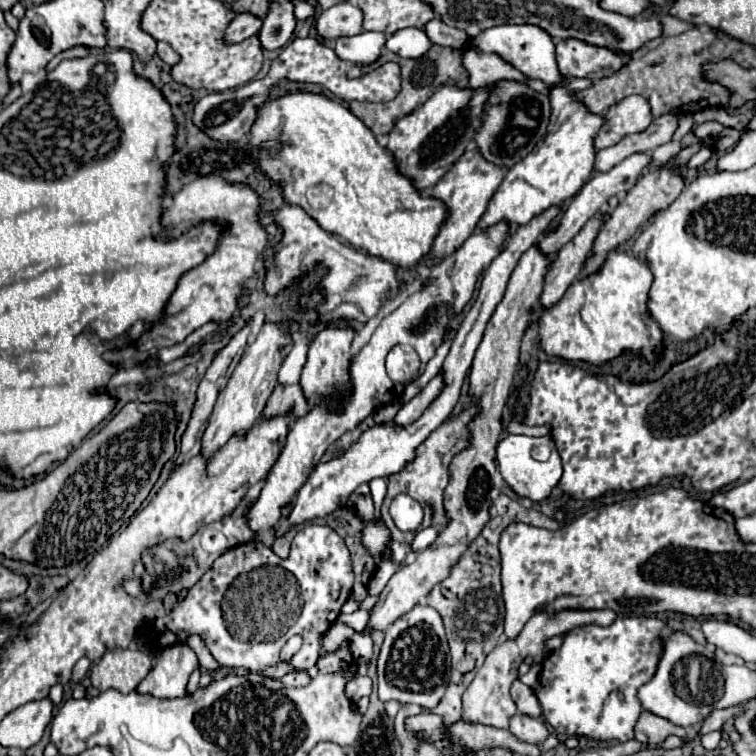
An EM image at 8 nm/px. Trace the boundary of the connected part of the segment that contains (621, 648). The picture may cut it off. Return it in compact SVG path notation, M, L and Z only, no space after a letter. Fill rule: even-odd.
M618 615L610 626L588 624L566 632L562 646L542 660L540 688L536 694L546 722L566 736L632 740L634 724L642 714L636 694L656 672L664 630L666 620L657 617ZM594 646L598 648L592 662Z

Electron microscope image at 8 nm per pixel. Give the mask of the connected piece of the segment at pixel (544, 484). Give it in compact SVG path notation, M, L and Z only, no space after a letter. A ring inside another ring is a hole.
M508 434L504 436L498 444L496 444L496 464L498 470L504 478L504 482L518 494L524 498L530 498L534 502L540 502L544 498L550 496L552 488L558 484L560 476L562 476L562 462L558 452L554 450L554 442L550 440L550 436L540 436L540 438L532 438L532 436L522 436L522 434ZM538 444L546 444L550 446L550 458L546 462L538 462L532 458L532 448Z

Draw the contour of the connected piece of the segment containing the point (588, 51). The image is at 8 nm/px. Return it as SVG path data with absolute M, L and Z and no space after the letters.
M566 38L556 44L556 60L562 76L566 78L604 78L606 68L608 76L618 72L626 60L630 60L634 54L622 54L604 48L594 46L588 42L582 42L578 38Z

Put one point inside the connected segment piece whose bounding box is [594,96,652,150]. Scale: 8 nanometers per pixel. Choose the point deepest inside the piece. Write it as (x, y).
(632, 114)

